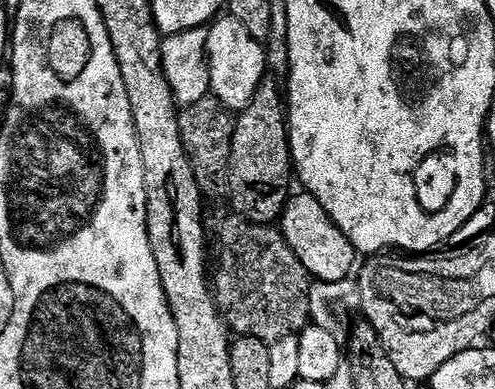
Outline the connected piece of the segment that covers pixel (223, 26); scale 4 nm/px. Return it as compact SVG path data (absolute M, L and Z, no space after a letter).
M218 17L208 28L206 57L209 58L209 90L230 113L240 113L251 105L255 89L267 75L265 48L239 21L231 17Z

